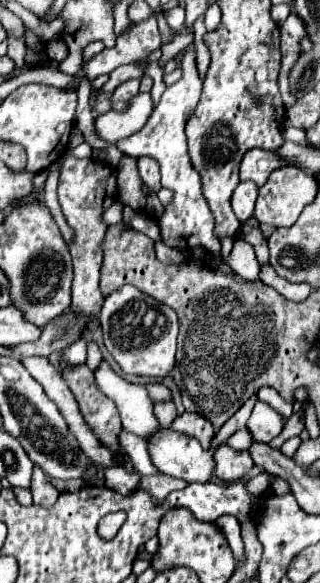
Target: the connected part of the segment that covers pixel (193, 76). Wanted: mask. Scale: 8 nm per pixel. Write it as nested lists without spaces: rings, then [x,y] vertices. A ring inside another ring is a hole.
[[[189,45],[183,51],[181,69],[183,69],[183,77],[175,85],[165,89],[157,109],[151,113],[151,117],[143,125],[143,131],[129,135],[127,139],[119,139],[115,145],[119,147],[119,151],[123,151],[129,157],[137,157],[137,159],[153,157],[161,167],[161,187],[167,187],[175,193],[173,201],[167,205],[163,217],[159,219],[163,243],[181,251],[201,247],[209,251],[211,255],[219,255],[221,245],[215,235],[215,217],[207,201],[203,199],[201,179],[199,179],[199,173],[193,171],[191,167],[191,161],[187,155],[187,139],[185,139],[185,123],[193,115],[201,97],[201,77],[195,63],[195,45]]]

